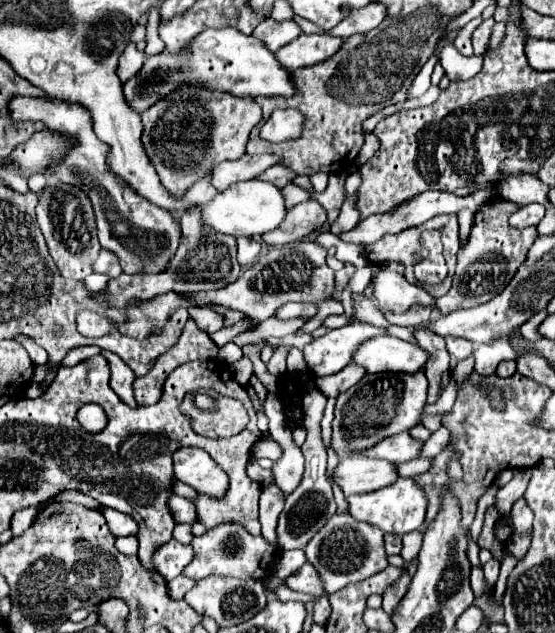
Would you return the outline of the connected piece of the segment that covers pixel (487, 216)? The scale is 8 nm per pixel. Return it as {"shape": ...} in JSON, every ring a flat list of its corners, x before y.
{"shape":[[495,198,485,202,475,212,475,222,467,240,467,246,457,254,457,272,453,280,453,288,437,300,437,308,441,314,449,314,459,308,471,308,483,302,489,302,493,296,501,294,509,280,515,276,519,266,525,262,531,244,538,238,536,227,517,230,509,226,509,216,519,210,521,204,513,204,505,198]]}

